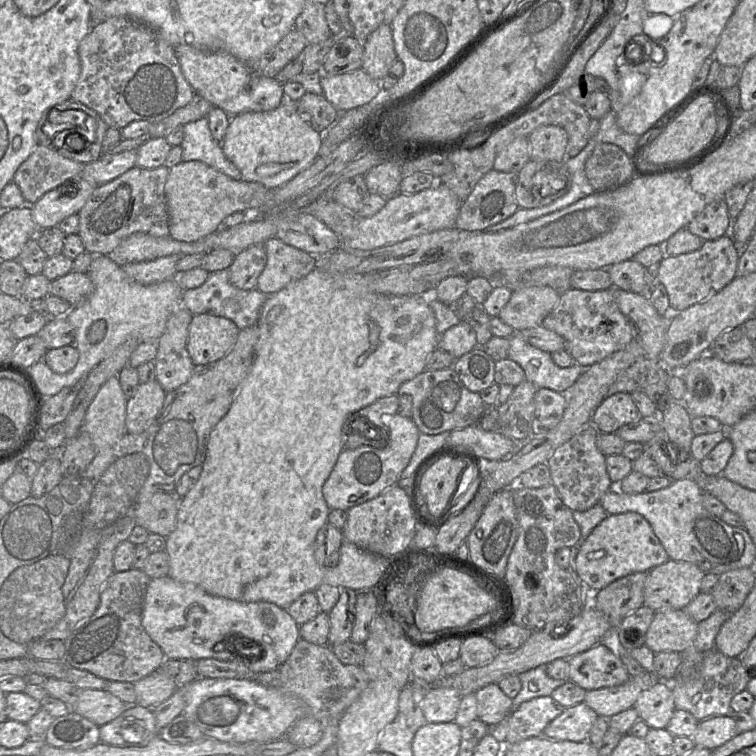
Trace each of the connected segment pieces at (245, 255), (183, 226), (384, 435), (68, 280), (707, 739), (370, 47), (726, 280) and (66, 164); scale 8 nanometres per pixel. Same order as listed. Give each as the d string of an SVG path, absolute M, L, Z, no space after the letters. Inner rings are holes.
M252 245L235 255L229 267L229 280L237 288L252 290L267 262L263 245Z
M201 161L180 162L169 169L165 184L166 205L169 217L169 235L177 241L194 242L222 228L223 220L235 213L258 210L260 215L277 208L274 190L257 182L237 181Z
M396 413L393 416L382 416L382 420L384 427L379 429L375 440L378 446L362 445L355 449L345 448L340 452L322 487L323 497L330 510L347 511L377 497L401 479L400 475L415 451L420 432L411 417Z
M69 272L51 282L49 294L77 306L94 291L94 285L87 273Z
M731 715L715 716L700 721L692 736L696 747L714 750L739 734Z
M382 24L363 42L362 70L371 78L380 80L398 59L392 37L391 25Z
M725 234L715 240L704 240L702 246L695 251L677 256L665 256L656 266L657 281L667 290L671 312L680 312L694 304L700 303L722 290L737 276L740 247L730 234Z
M38 145L19 166L12 182L19 187L26 205L32 205L47 192L79 177L85 165Z

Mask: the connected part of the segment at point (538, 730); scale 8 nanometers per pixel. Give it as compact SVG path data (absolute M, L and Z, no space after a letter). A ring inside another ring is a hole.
M540 696L523 702L507 716L506 745L534 736L543 736L548 723L564 709L552 696Z

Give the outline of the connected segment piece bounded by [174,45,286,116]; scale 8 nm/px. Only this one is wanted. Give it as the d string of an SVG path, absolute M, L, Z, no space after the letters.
M188 45L174 49L182 74L197 98L207 100L213 107L223 109L230 116L274 110L286 100L283 84L275 78L253 72L247 64L230 53L205 52Z

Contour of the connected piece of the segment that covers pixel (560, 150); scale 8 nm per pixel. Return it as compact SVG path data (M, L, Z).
M539 126L528 136L528 141L532 160L563 162L567 158L568 135L560 126Z

